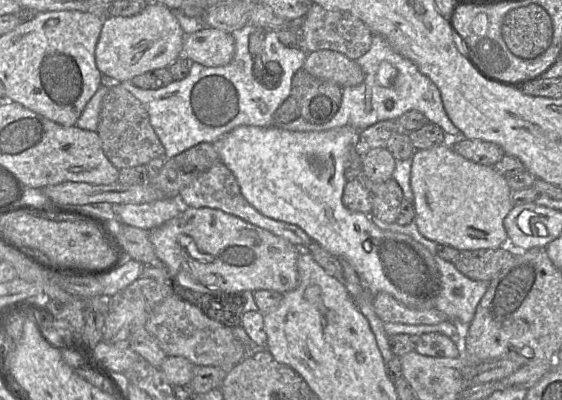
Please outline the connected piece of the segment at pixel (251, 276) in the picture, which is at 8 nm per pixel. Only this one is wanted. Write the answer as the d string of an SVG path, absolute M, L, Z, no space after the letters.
M183 207L176 217L149 230L149 239L171 277L186 272L194 282L211 291L274 290L285 293L298 284L299 247L219 209Z

